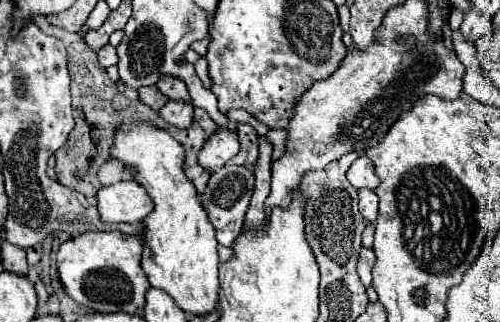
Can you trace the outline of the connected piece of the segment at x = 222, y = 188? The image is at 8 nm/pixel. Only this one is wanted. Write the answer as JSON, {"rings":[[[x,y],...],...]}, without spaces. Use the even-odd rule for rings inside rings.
{"rings":[[[226,164],[226,166],[222,166],[222,168],[218,168],[216,172],[210,174],[206,190],[202,194],[198,194],[198,196],[200,196],[202,208],[206,210],[206,216],[208,216],[210,224],[216,230],[218,244],[232,246],[234,240],[238,238],[238,234],[242,230],[242,224],[244,224],[244,216],[246,216],[252,192],[254,192],[254,176],[244,166]]]}

